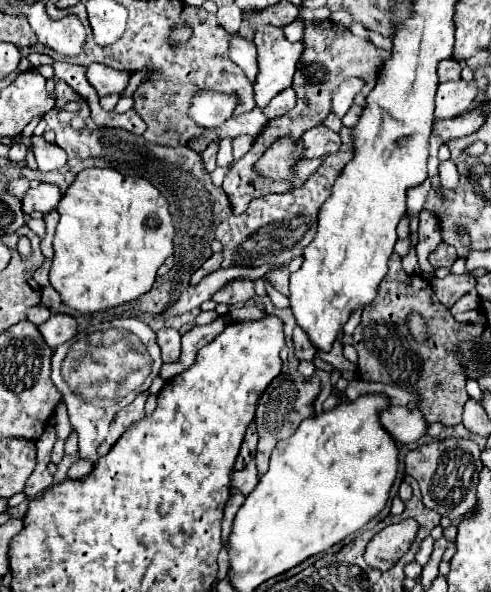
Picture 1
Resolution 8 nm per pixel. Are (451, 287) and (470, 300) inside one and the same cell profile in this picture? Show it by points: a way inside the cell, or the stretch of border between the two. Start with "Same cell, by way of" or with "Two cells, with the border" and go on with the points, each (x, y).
Two cells, with the border (450, 309), (451, 306), (454, 306), (465, 294), (467, 294), (467, 292), (470, 292), (472, 289), (474, 289)

